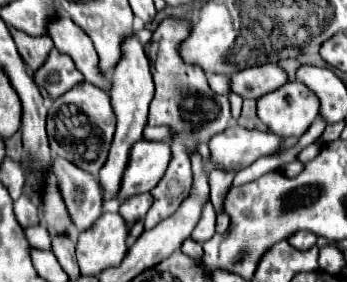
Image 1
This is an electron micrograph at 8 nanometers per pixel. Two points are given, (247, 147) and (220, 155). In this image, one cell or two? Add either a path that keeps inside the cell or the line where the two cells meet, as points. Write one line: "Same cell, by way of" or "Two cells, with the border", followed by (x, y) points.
Same cell, by way of (234, 146)

